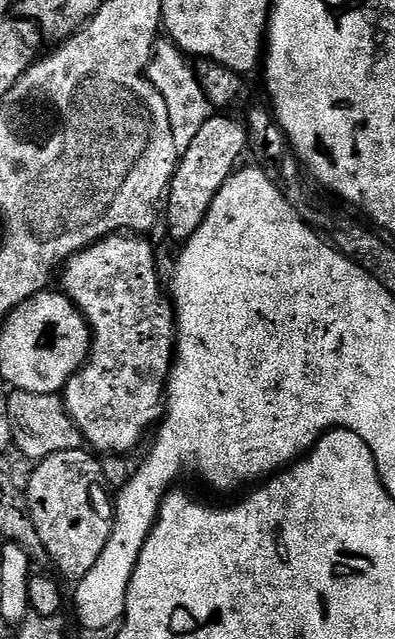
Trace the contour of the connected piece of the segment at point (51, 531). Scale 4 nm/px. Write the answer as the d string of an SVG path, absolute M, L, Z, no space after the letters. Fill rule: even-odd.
M82 447L44 457L36 462L34 469L37 470L29 477L27 496L35 531L39 531L51 565L76 583L95 567L113 530L115 505L108 497L101 461L88 448Z

